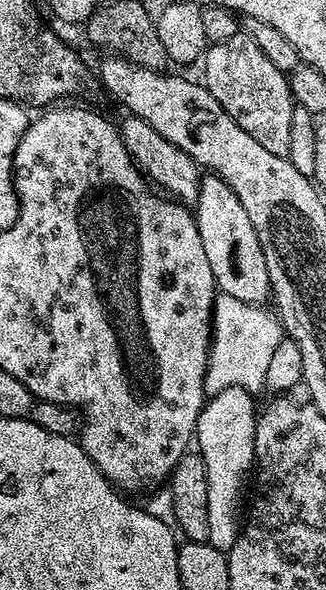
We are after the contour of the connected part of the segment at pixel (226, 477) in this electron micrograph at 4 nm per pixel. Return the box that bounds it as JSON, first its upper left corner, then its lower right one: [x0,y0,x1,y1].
[195,388,259,550]

